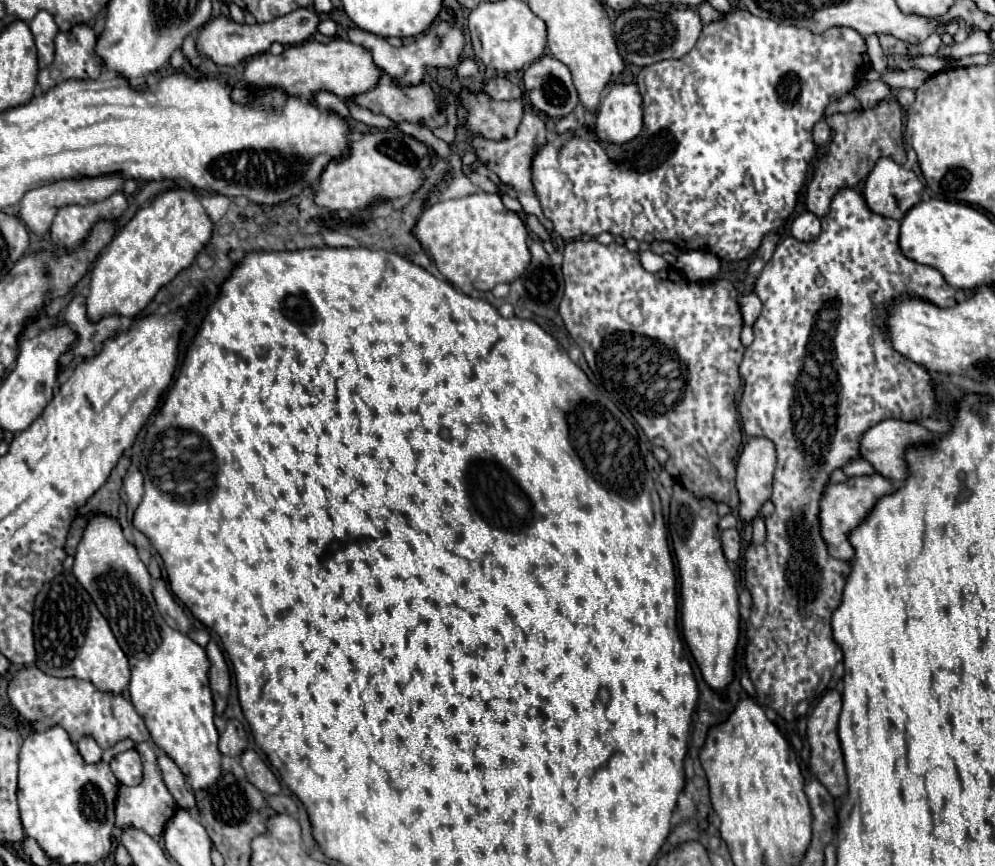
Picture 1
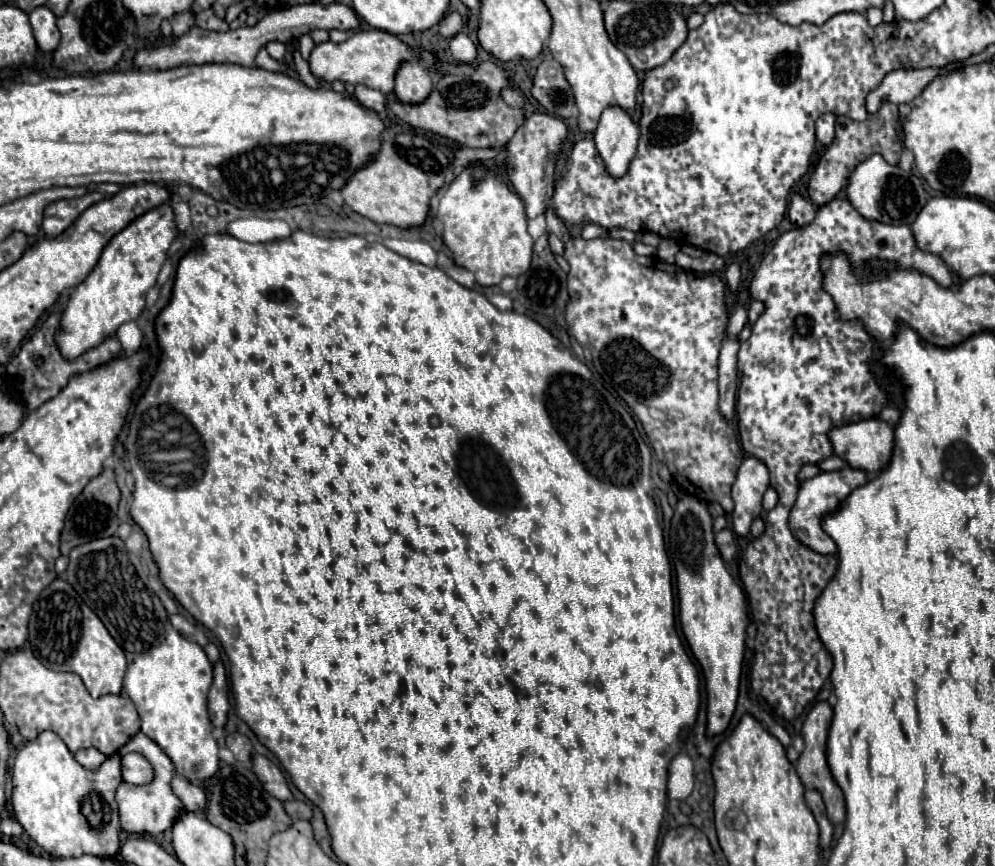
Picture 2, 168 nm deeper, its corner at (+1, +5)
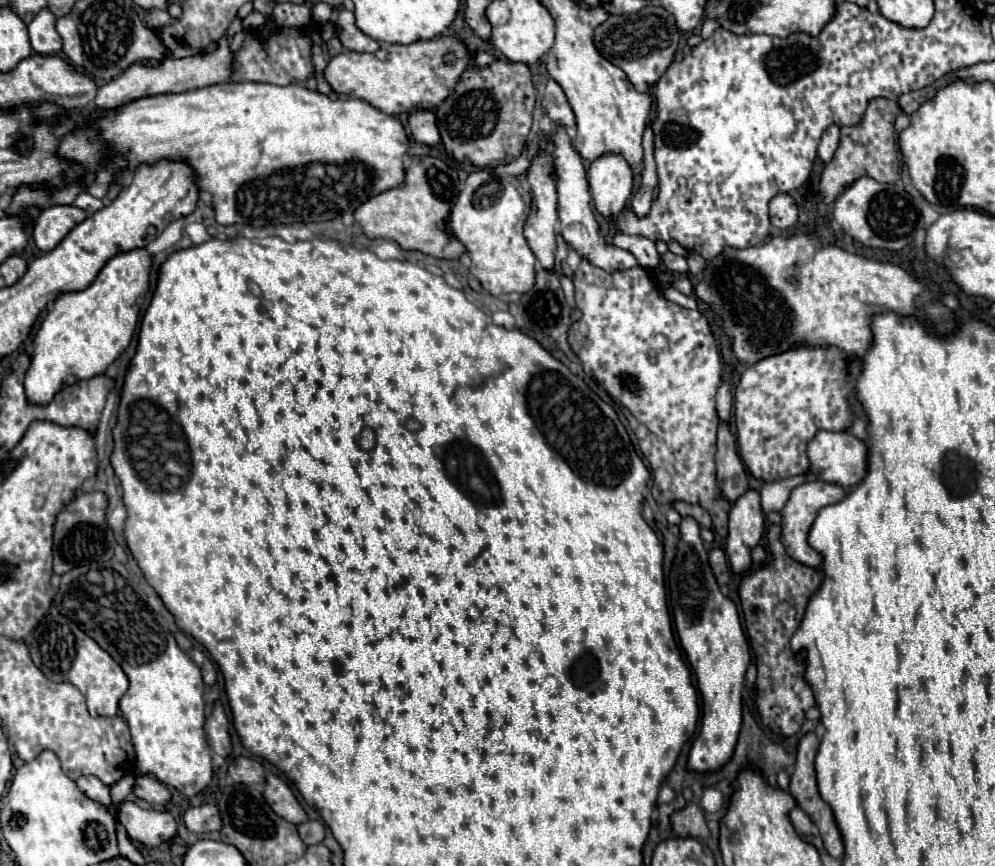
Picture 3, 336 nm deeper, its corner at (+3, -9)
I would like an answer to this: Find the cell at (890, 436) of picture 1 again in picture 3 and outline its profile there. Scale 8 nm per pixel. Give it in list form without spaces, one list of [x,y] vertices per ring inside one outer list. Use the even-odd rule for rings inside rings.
[[[817,432],[807,444],[807,458],[811,462],[809,474],[813,474],[817,480],[837,484],[843,490],[849,490],[851,486],[861,482],[861,478],[865,478],[867,474],[867,446],[849,432]]]

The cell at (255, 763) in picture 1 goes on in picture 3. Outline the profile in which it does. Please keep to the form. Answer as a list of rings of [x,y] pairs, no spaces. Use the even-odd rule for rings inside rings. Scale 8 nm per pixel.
[[[267,776],[267,784],[265,784],[265,800],[269,802],[269,806],[273,808],[275,814],[279,814],[281,818],[285,818],[287,822],[293,824],[301,824],[307,822],[307,814],[301,808],[301,804],[297,802],[295,794],[291,792],[291,788],[277,776]]]

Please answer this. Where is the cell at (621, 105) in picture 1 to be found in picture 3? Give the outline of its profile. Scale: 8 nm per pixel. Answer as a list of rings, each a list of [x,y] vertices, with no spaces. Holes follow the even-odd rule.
[[[605,154],[589,168],[593,204],[605,220],[613,220],[633,194],[633,172],[619,154]]]

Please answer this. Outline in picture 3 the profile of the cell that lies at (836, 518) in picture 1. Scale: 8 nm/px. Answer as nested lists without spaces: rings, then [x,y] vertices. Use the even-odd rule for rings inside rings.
[[[809,480],[809,482],[803,482],[799,486],[795,486],[791,490],[791,496],[787,500],[787,504],[783,506],[781,510],[781,544],[785,548],[785,552],[797,560],[799,564],[805,564],[805,566],[811,566],[811,568],[819,568],[821,564],[821,554],[817,554],[817,550],[813,550],[809,544],[807,544],[807,534],[809,534],[809,528],[817,516],[817,512],[823,508],[823,506],[829,506],[829,504],[837,504],[841,498],[845,496],[843,488],[837,486],[837,484],[827,484],[827,482],[821,482],[821,480]]]

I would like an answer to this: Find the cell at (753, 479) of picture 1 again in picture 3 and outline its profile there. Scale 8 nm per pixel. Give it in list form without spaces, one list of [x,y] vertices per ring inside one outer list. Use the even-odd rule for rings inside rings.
[[[745,492],[729,512],[729,536],[727,536],[727,558],[735,574],[751,568],[751,550],[761,542],[765,532],[765,518],[759,504],[759,492]]]

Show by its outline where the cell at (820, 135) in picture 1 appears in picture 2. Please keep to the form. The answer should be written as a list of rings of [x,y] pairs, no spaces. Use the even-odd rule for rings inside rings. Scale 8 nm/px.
[[[823,114],[823,116],[817,120],[815,128],[817,128],[817,140],[819,140],[821,144],[829,146],[831,140],[833,140],[833,136],[835,136],[835,114]]]

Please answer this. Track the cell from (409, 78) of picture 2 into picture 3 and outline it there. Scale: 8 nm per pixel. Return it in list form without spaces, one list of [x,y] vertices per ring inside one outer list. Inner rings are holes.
[[[423,110],[413,112],[409,116],[409,132],[417,144],[423,144],[423,146],[441,144],[441,136],[439,136],[437,124],[435,124],[433,112],[423,112]]]

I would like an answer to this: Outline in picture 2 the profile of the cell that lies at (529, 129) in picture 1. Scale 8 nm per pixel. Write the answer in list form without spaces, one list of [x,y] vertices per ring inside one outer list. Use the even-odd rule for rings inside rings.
[[[531,114],[507,144],[505,174],[507,174],[507,180],[511,182],[513,190],[525,202],[525,210],[527,210],[529,218],[535,218],[537,214],[545,212],[545,194],[547,194],[545,162],[547,162],[547,154],[549,154],[549,148],[553,154],[557,154],[565,136],[567,136],[567,126],[563,124],[563,120],[549,116],[549,114]]]

